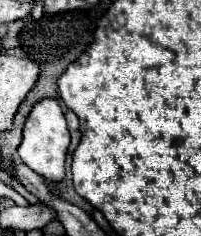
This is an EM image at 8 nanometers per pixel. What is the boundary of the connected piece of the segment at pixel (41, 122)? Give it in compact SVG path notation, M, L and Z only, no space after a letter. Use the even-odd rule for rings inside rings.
M43 99L39 103L35 103L35 107L31 109L27 123L23 127L23 141L17 149L21 161L31 167L35 173L43 175L47 181L51 183L61 183L65 179L65 159L67 159L67 149L71 143L71 135L67 129L67 121L65 121L65 113L59 107L59 103L55 99Z

